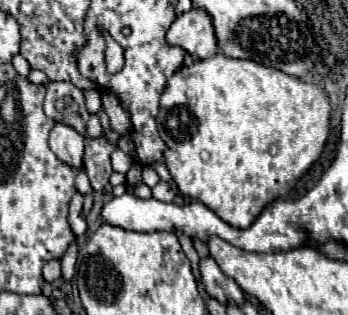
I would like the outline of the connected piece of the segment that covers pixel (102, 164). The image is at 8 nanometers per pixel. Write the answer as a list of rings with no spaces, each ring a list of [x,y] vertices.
[[[105,136],[97,140],[85,138],[85,156],[83,156],[83,168],[89,176],[94,191],[101,191],[109,184],[109,178],[113,174],[109,156],[117,146],[111,144]]]

